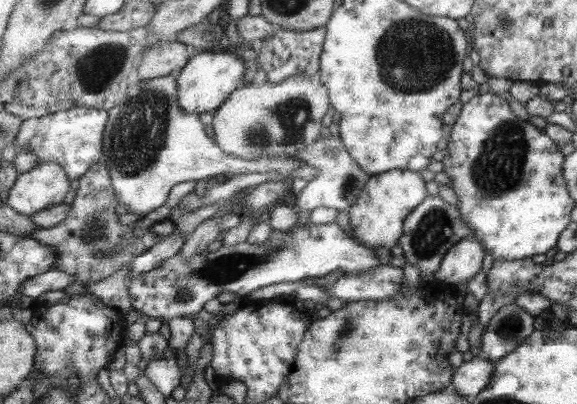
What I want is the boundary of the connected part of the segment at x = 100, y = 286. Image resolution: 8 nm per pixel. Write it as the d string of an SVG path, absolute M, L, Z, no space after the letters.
M128 263L121 268L121 271L114 273L111 277L107 277L103 281L97 281L97 283L86 285L85 291L98 295L99 299L108 307L116 308L127 313L131 309L128 280L126 279L127 270Z

